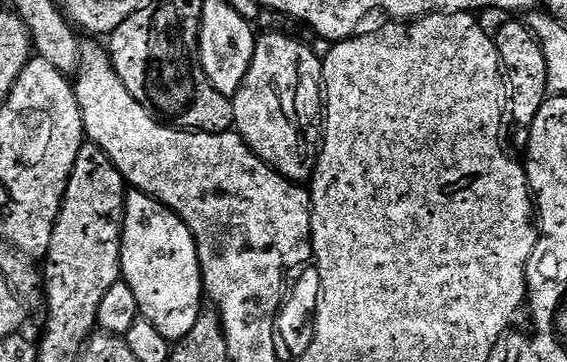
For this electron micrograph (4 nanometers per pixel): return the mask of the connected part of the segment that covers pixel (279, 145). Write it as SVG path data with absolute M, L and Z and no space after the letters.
M271 31L268 35L260 34L255 40L249 73L245 75L239 92L233 96L233 102L234 130L246 141L251 152L287 179L306 184L315 173L315 162L318 161L320 152L321 131L317 124L325 111L322 58L318 54L315 56L301 40L290 39L279 31Z

